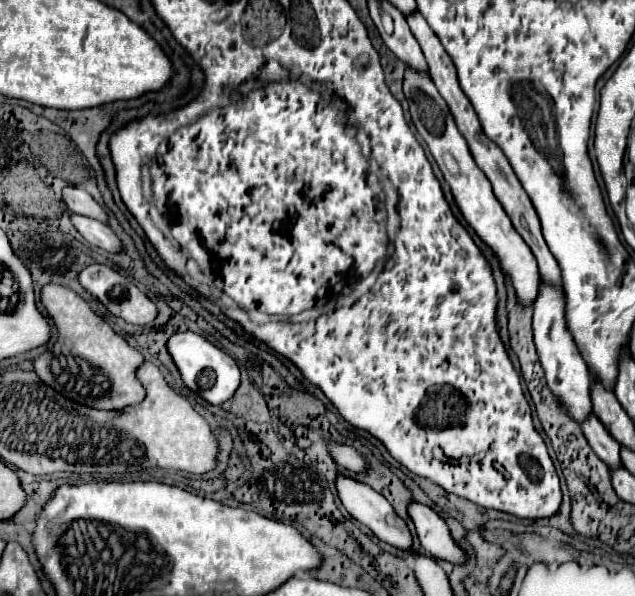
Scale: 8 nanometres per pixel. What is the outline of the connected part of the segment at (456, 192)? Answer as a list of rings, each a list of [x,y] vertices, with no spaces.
[[[406,69],[406,75],[404,75],[404,95],[410,103],[412,123],[416,125],[422,139],[428,143],[430,153],[436,159],[446,183],[450,185],[454,201],[456,201],[458,209],[462,211],[466,223],[476,231],[476,235],[498,257],[502,273],[510,277],[510,283],[514,287],[518,303],[522,307],[532,307],[534,301],[538,299],[538,291],[540,291],[540,271],[538,271],[536,257],[530,251],[530,247],[524,243],[524,239],[516,233],[510,217],[506,215],[506,211],[502,209],[498,199],[494,197],[494,193],[490,189],[490,181],[486,181],[486,175],[478,169],[474,159],[470,159],[468,145],[456,129],[446,101],[440,97],[430,75],[420,75],[412,69]]]

